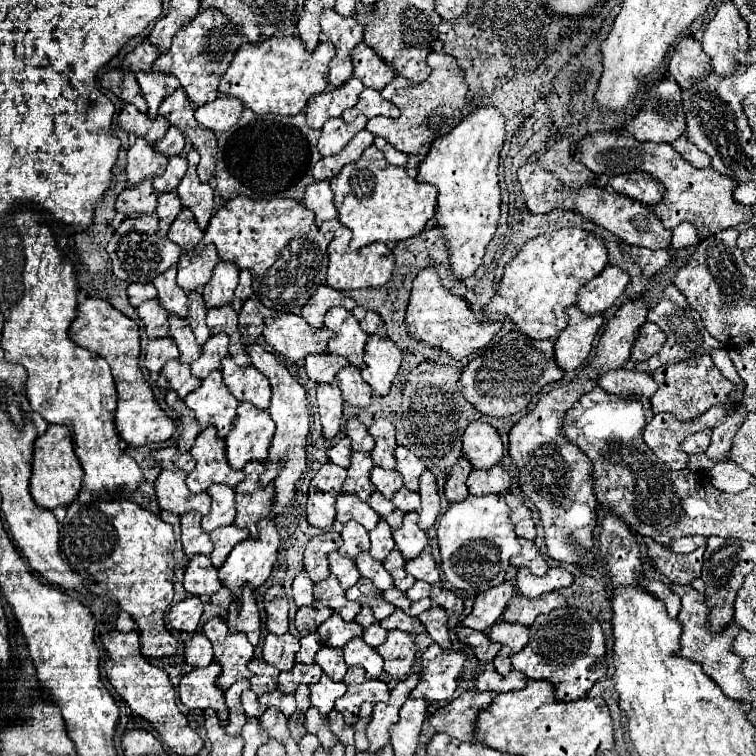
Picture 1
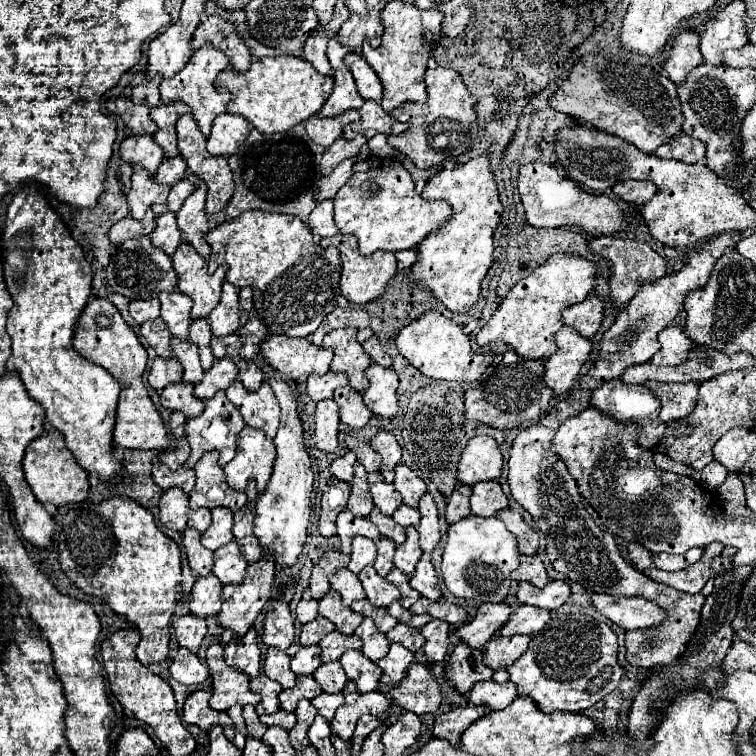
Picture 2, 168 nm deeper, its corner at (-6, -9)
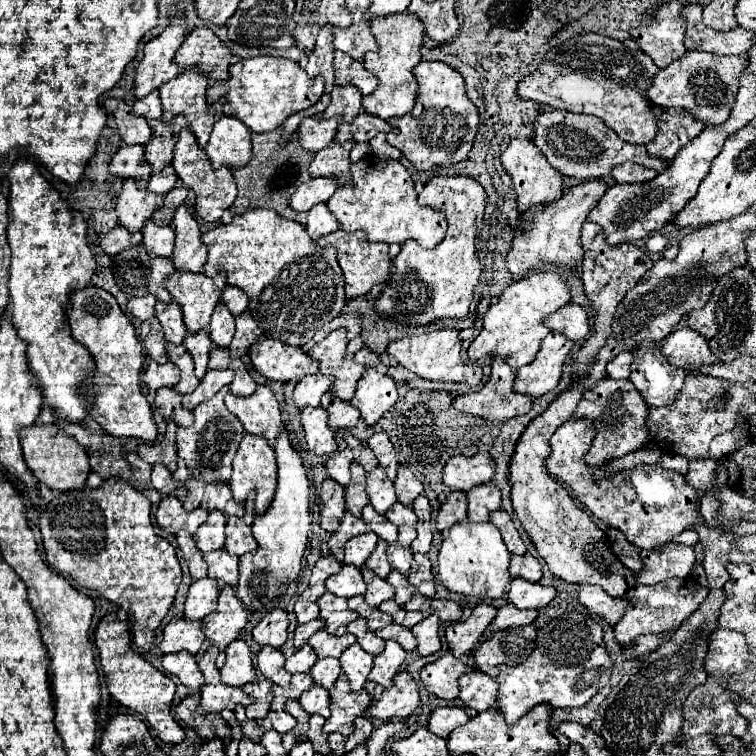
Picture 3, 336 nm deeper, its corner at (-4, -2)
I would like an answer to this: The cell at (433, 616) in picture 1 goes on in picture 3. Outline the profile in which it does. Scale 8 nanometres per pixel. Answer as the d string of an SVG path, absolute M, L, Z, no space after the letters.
M428 616L424 618L422 622L418 622L414 628L412 628L416 640L418 640L418 652L422 656L428 656L428 654L434 654L440 650L440 618L438 616Z

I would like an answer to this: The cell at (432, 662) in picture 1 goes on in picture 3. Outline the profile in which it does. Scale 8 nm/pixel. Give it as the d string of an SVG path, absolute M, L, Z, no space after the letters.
M402 670L394 676L390 688L376 686L374 688L374 706L370 706L370 714L380 720L390 720L392 716L408 718L420 706L420 690L418 682L412 678L408 670Z

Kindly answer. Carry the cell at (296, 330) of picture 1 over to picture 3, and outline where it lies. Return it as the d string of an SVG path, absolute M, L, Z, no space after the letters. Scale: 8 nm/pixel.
M272 338L252 344L250 360L264 378L278 382L298 382L302 376L318 372L318 362L310 360L302 348Z

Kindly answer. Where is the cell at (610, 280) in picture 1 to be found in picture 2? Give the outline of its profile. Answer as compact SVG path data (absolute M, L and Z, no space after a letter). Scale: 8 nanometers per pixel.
M588 295L582 303L568 307L568 311L564 311L564 325L576 329L582 337L590 339L600 323L602 323L602 299L596 295Z

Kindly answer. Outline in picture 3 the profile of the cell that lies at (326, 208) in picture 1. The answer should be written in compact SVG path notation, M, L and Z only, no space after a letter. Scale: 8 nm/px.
M320 202L312 210L308 210L306 230L312 236L312 240L318 240L324 234L330 234L334 230L340 230L340 224L334 218L334 214L328 210L328 206L324 202Z

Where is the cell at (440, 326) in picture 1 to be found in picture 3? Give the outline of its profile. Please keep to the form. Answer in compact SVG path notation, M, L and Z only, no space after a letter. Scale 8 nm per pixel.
M436 328L430 332L410 334L406 338L390 342L386 348L390 356L394 356L404 368L408 368L420 378L440 380L440 382L464 382L476 386L482 380L482 366L466 366L460 358L460 350L462 350L460 332L454 328Z

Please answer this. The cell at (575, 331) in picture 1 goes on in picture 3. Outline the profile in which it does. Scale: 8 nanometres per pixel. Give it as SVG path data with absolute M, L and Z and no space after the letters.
M550 332L540 346L536 360L516 370L514 392L526 392L534 398L554 390L562 376L562 366L572 352L574 342L560 332Z

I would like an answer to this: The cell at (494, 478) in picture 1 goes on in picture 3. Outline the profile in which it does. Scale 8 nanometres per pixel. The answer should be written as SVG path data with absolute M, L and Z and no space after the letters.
M494 482L478 484L468 492L468 518L472 522L486 522L492 510L500 508L500 488Z

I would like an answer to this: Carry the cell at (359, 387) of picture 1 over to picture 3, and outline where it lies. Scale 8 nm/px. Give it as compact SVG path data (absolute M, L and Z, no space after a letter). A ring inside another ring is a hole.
M324 394L322 396L322 406L328 410L330 418L328 424L332 428L352 428L360 420L360 412L346 400L338 400L334 394ZM330 402L330 404L328 404Z

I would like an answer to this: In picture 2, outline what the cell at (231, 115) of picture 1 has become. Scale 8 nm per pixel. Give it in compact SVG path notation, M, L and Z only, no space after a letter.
M218 115L212 125L212 133L208 137L208 153L210 155L220 155L220 157L230 157L238 153L242 143L246 141L250 133L250 123L244 117L238 115Z

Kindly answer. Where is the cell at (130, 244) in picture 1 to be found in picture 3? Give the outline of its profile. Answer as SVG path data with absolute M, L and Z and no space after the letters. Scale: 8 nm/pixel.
M142 244L128 248L112 258L112 274L118 288L128 296L152 294L162 302L170 302L172 296L164 288L164 280L174 272L170 258L150 258Z

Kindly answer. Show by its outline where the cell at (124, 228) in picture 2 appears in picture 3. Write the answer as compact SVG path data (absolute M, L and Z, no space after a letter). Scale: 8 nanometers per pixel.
M116 226L100 238L100 246L108 256L114 256L134 244L142 242L142 232L126 232L126 228Z

